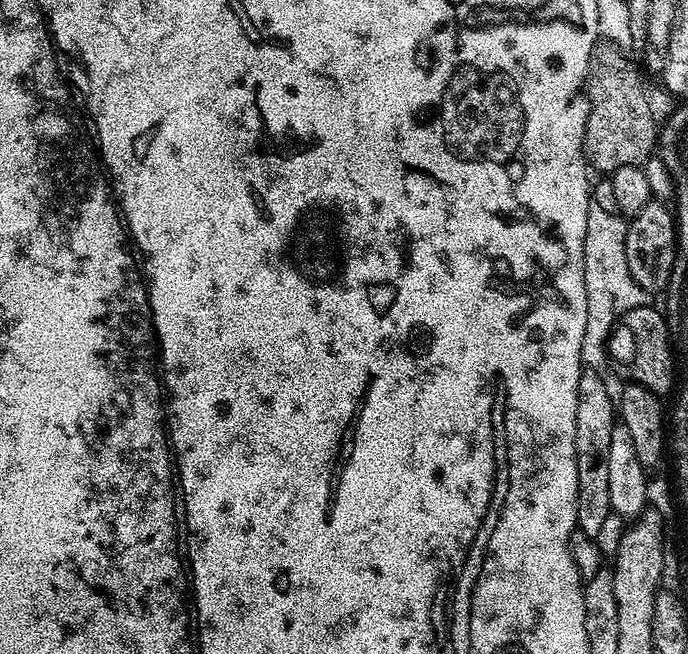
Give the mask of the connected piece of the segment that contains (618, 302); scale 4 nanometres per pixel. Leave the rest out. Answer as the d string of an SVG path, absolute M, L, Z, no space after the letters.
M592 203L588 206L586 218L586 242L584 243L584 277L586 278L586 334L582 334L582 350L580 358L585 369L603 373L604 367L609 367L608 339L612 337L612 329L618 321L630 310L645 307L650 296L630 278L630 266L626 266L626 234L628 233L628 220L619 212L611 213L602 210Z

